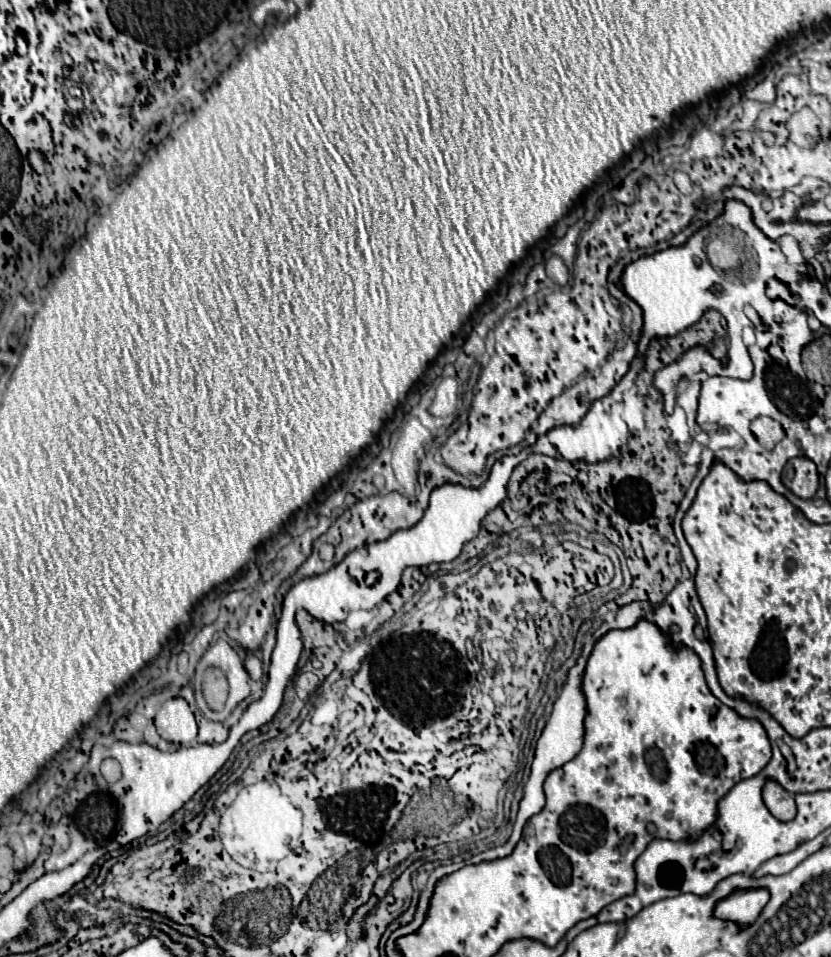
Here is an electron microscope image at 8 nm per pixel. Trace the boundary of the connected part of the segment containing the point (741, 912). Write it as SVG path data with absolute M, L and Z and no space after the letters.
M766 888L734 890L732 894L716 902L714 916L720 920L734 922L740 928L746 928L758 920L768 900L770 900L770 892Z

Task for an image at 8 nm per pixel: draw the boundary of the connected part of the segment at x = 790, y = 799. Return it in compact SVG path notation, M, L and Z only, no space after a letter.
M766 780L762 788L762 798L766 808L772 812L774 818L788 822L796 814L796 804L794 804L794 794L784 790L776 780Z

